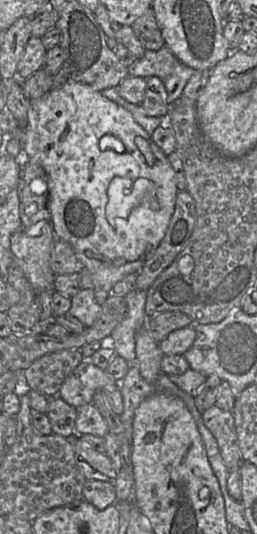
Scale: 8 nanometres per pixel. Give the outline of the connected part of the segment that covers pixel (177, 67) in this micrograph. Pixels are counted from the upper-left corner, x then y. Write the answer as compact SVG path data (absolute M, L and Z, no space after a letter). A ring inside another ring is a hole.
M166 45L157 51L146 50L144 56L135 60L128 69L129 76L159 77L165 85L170 105L182 95L187 82L196 72L177 59Z

